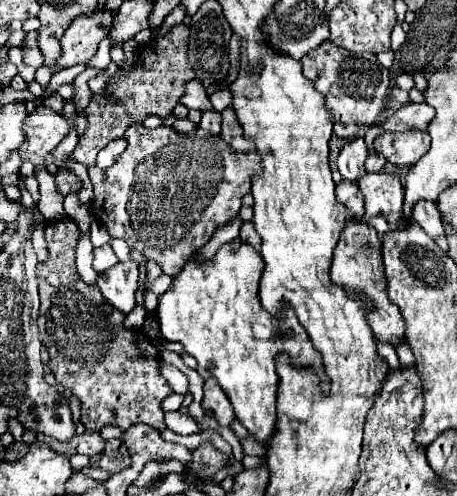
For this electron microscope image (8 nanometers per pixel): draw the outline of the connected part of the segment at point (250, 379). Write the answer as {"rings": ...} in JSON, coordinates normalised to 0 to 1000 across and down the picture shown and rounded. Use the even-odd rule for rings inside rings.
{"rings":[[[514,482],[475,502],[475,510],[440,526],[435,514],[414,518],[374,579],[348,595],[348,663],[365,688],[387,688],[431,732],[462,748],[497,792],[514,841],[540,861],[554,885],[584,889],[602,873],[602,813],[606,813],[606,752],[602,720],[632,712],[654,740],[685,740],[707,764],[702,780],[720,784],[702,716],[685,704],[667,663],[641,643],[606,643],[567,611],[567,563],[575,522],[545,490]],[[632,663],[641,667],[632,675]]]}

